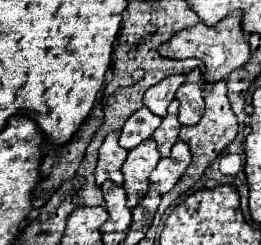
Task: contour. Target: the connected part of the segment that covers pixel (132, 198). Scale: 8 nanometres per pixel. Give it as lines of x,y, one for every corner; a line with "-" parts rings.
149,138
129,150
129,156
123,164
123,176
125,176
123,188
127,192
129,208
135,208
147,194
149,174
155,170
159,160
161,160
161,156
157,152
157,144
153,138

